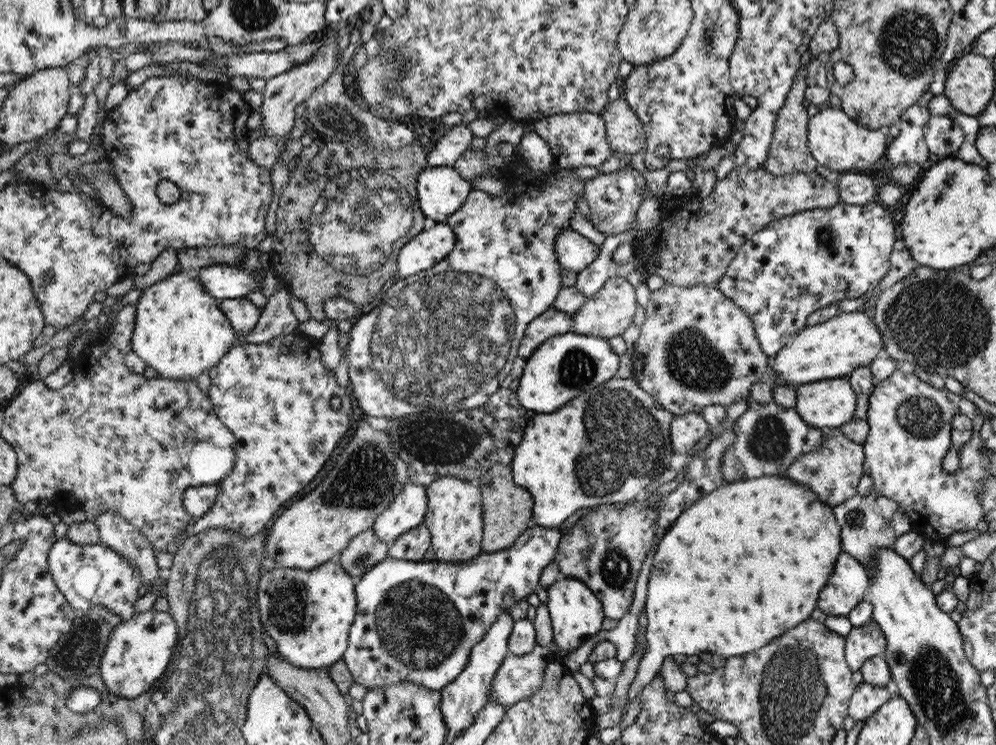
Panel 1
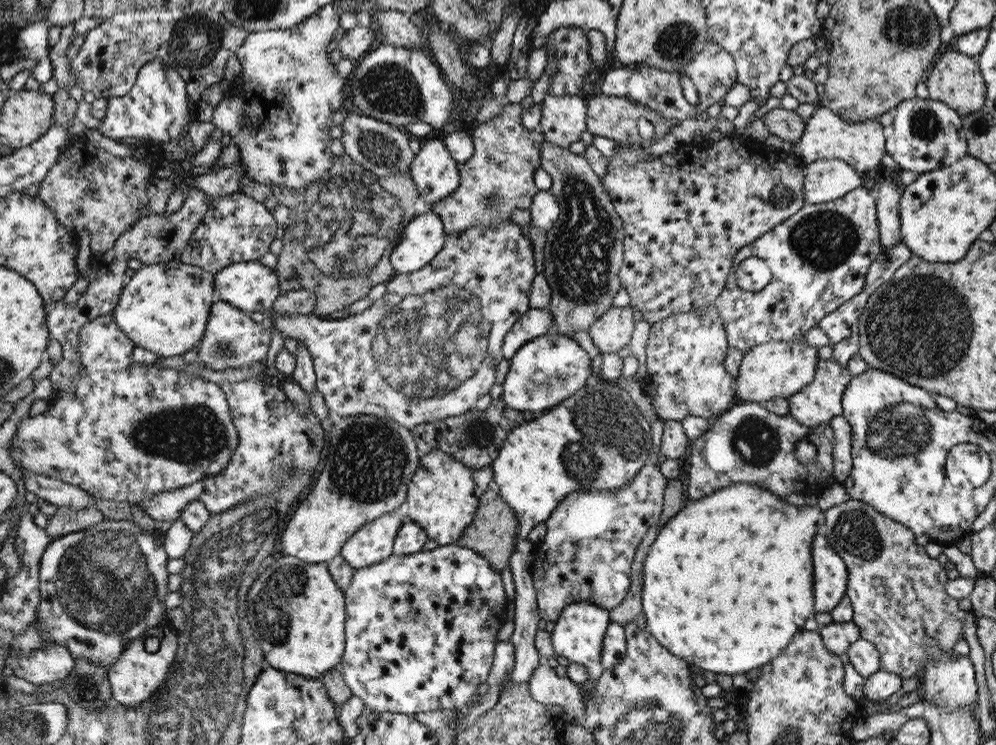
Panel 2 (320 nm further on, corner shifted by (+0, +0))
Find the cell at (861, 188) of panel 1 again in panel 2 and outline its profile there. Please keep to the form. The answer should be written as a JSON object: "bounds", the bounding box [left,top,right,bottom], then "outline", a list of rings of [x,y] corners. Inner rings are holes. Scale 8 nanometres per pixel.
{"bounds":[803,159,862,204],"outline":[[[823,159],[806,164],[803,193],[806,204],[838,200],[862,185],[862,176],[848,163]]]}

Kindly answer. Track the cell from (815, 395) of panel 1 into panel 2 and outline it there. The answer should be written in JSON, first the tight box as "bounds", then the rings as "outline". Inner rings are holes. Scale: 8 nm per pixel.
{"bounds":[788,358,854,427],"outline":[[[832,358],[820,359],[812,382],[788,399],[789,415],[794,417],[800,424],[808,425],[809,427],[815,427],[822,423],[829,424],[832,418],[843,416],[842,400],[852,378],[854,377],[851,375],[851,371]]]}

